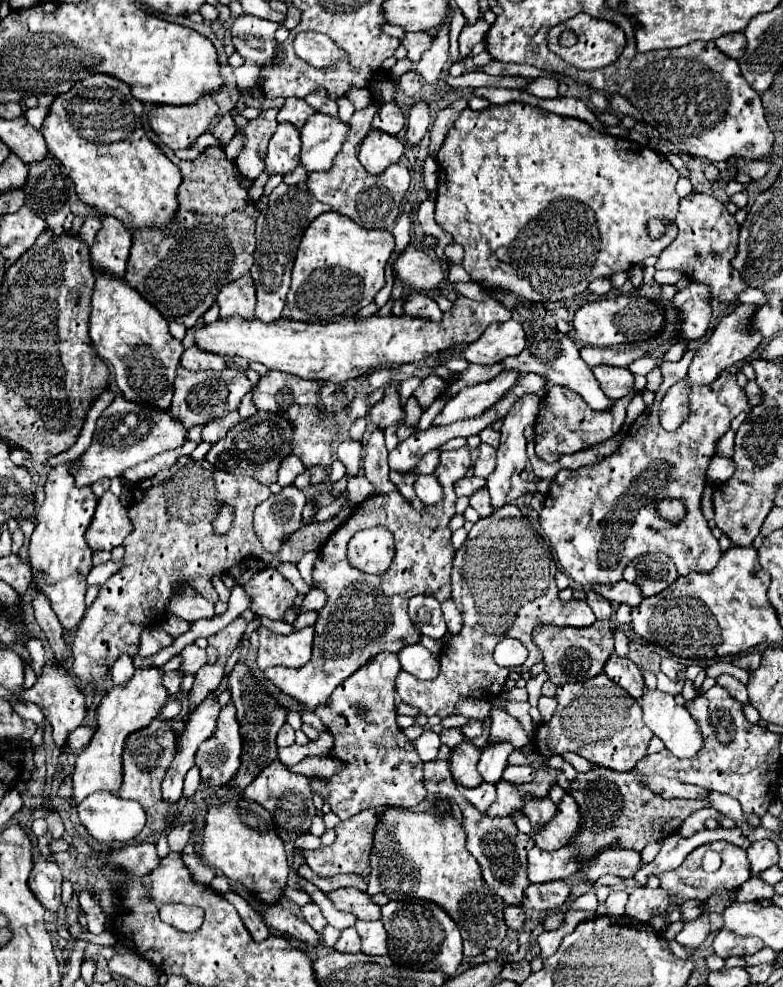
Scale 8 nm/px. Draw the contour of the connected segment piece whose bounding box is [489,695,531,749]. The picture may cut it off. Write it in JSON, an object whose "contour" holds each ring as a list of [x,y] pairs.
{"contour":[[[501,695],[491,701],[493,723],[491,723],[489,741],[511,741],[515,749],[521,749],[523,745],[527,745],[531,741],[531,737],[515,717],[507,715],[507,711],[503,707],[499,707],[499,703],[503,703],[503,701],[505,699]]]}

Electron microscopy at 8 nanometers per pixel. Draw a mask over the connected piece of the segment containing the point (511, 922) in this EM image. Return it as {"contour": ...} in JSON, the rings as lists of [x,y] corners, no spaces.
{"contour":[[[507,907],[505,909],[505,923],[509,929],[521,929],[523,927],[523,913],[521,913],[521,907]]]}

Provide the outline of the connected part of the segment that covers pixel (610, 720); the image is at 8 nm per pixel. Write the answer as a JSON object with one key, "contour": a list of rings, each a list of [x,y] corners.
{"contour":[[[607,675],[591,677],[589,681],[575,681],[557,687],[557,711],[549,723],[537,727],[533,737],[535,749],[545,755],[561,755],[575,751],[591,763],[611,767],[617,771],[629,771],[635,763],[647,755],[651,729],[641,717],[639,703],[615,685]]]}

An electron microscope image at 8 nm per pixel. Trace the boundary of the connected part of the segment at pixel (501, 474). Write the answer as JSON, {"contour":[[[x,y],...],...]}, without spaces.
{"contour":[[[525,395],[521,397],[519,401],[513,403],[511,411],[507,413],[507,417],[503,419],[503,427],[501,427],[501,445],[497,449],[497,467],[495,471],[487,477],[487,489],[491,493],[491,505],[495,511],[499,511],[501,507],[505,507],[507,503],[511,503],[513,499],[521,497],[523,493],[533,493],[535,491],[535,483],[527,483],[527,481],[521,481],[519,473],[525,469],[527,465],[527,453],[525,453],[525,427],[533,425],[535,419],[537,419],[537,411],[539,411],[539,401],[541,397],[533,397],[533,395]]]}

